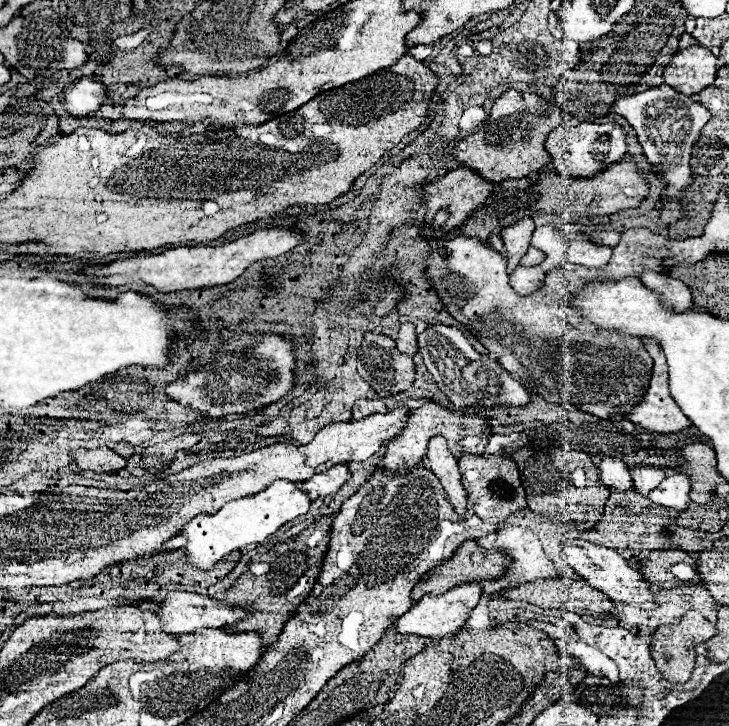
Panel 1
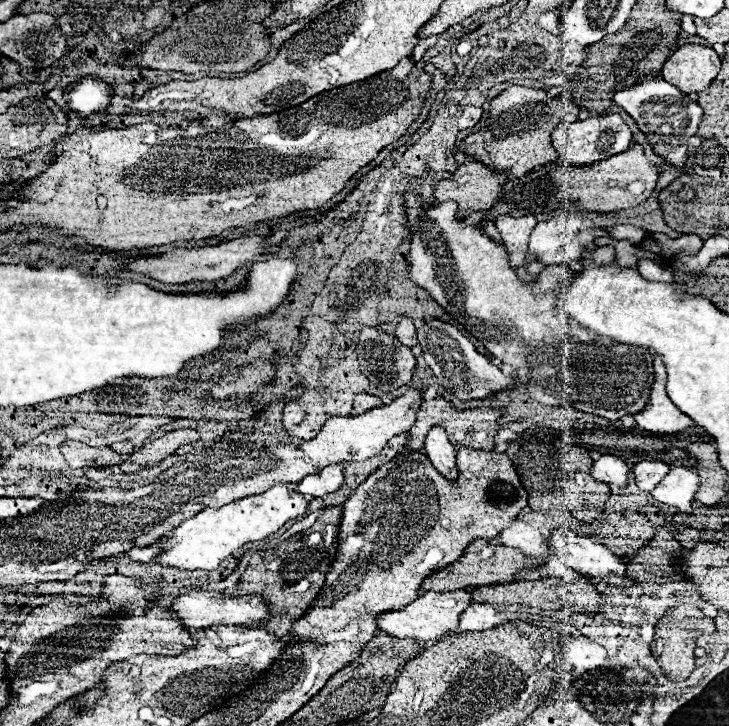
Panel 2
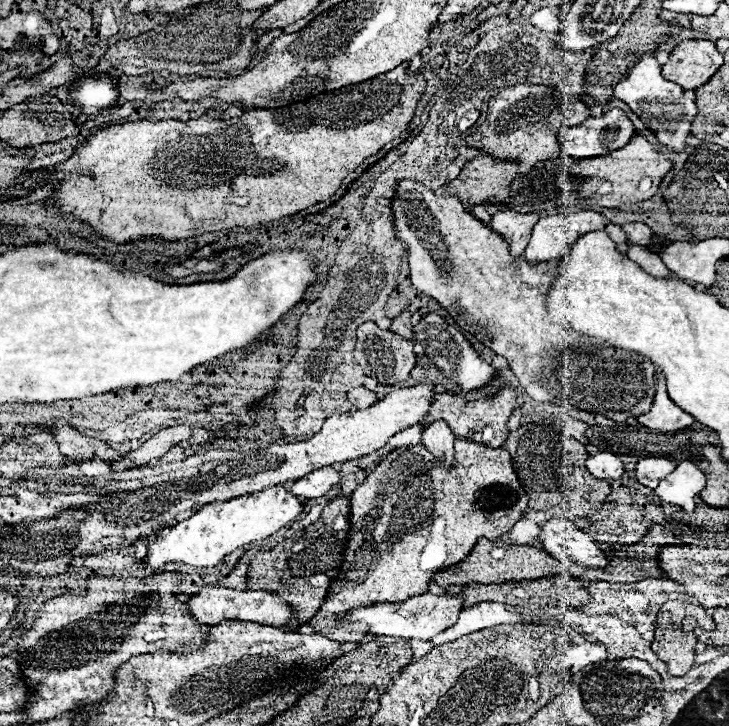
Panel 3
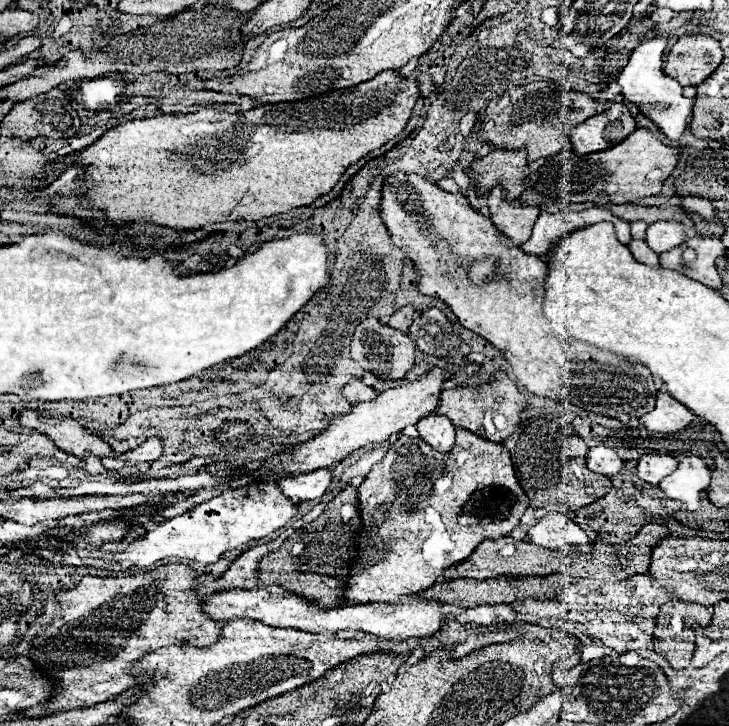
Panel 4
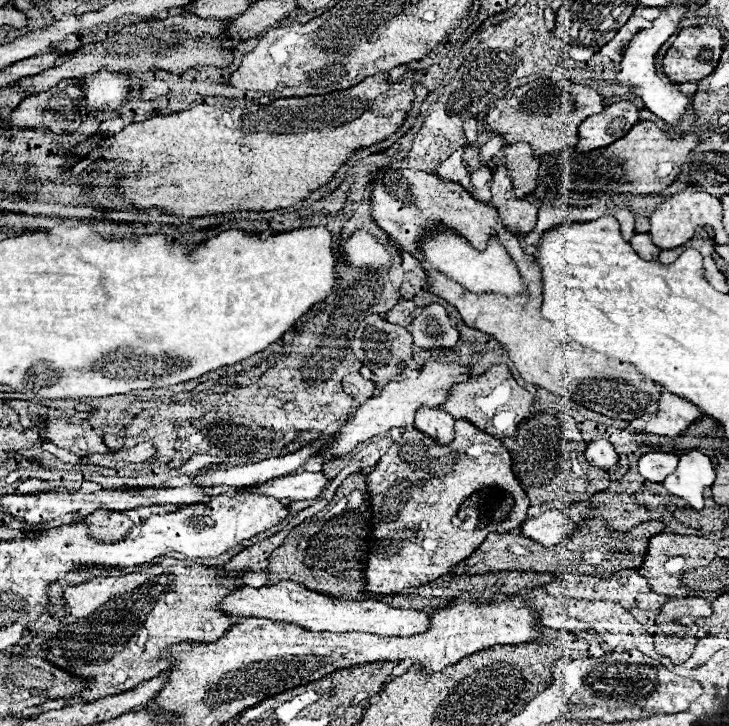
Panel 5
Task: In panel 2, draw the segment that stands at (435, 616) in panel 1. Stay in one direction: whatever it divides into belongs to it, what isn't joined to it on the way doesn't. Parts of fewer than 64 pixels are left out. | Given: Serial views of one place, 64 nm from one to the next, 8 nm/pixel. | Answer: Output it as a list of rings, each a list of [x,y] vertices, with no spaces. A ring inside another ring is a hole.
[[[472,588],[454,590],[454,592],[424,592],[420,598],[410,602],[404,610],[388,610],[378,614],[376,624],[380,632],[386,632],[394,638],[416,638],[416,640],[438,640],[448,630],[454,630],[460,622],[460,614],[470,606]]]

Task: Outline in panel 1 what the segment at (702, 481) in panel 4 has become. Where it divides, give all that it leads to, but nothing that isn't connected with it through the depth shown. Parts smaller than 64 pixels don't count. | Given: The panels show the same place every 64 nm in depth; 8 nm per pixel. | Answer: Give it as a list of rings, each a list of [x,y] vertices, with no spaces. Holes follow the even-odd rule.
[[[670,470],[670,474],[662,480],[662,484],[648,494],[648,498],[650,502],[664,508],[686,510],[690,502],[690,490],[692,490],[692,482],[688,474]]]

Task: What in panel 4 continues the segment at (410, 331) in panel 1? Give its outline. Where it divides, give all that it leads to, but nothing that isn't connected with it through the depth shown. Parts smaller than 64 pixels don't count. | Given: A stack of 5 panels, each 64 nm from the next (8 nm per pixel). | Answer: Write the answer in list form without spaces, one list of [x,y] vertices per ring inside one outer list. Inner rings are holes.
[[[402,306],[398,312],[394,312],[392,316],[390,316],[390,326],[392,328],[398,328],[398,330],[402,330],[402,332],[408,332],[408,328],[410,328],[410,324],[412,324],[412,320],[414,320],[414,306]]]

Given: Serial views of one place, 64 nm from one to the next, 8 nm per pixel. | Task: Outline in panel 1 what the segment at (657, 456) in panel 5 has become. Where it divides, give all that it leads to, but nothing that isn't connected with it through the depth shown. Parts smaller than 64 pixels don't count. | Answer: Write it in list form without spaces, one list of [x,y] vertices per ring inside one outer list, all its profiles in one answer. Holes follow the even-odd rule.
[[[638,466],[632,476],[634,488],[642,496],[648,496],[648,492],[652,492],[662,482],[662,478],[666,478],[666,470],[658,466]]]

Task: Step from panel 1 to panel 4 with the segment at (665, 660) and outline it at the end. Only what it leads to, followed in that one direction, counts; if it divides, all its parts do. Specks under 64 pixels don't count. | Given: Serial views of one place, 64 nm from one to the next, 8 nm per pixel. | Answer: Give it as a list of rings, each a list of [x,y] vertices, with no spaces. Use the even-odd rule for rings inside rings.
[[[672,600],[660,606],[660,614],[656,616],[656,628],[654,628],[654,650],[662,654],[674,670],[682,670],[690,664],[690,658],[694,654],[694,634],[698,626],[710,626],[712,614],[706,606],[700,602],[684,602],[684,600]]]

